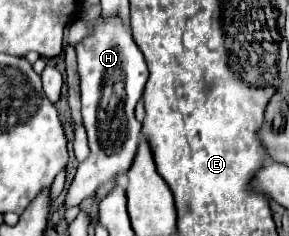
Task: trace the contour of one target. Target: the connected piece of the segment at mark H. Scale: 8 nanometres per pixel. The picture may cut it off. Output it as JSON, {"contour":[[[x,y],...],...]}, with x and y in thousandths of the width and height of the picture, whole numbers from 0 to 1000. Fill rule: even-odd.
{"contour":[[[339,68],[318,102],[318,144],[263,186],[277,390],[284,390],[284,508],[304,559],[311,661],[277,686],[249,788],[228,831],[228,873],[263,873],[318,831],[339,780],[443,729],[478,627],[491,525],[464,500],[464,449],[491,407],[512,339],[512,288],[491,220],[457,169],[450,119],[415,68]]]}

